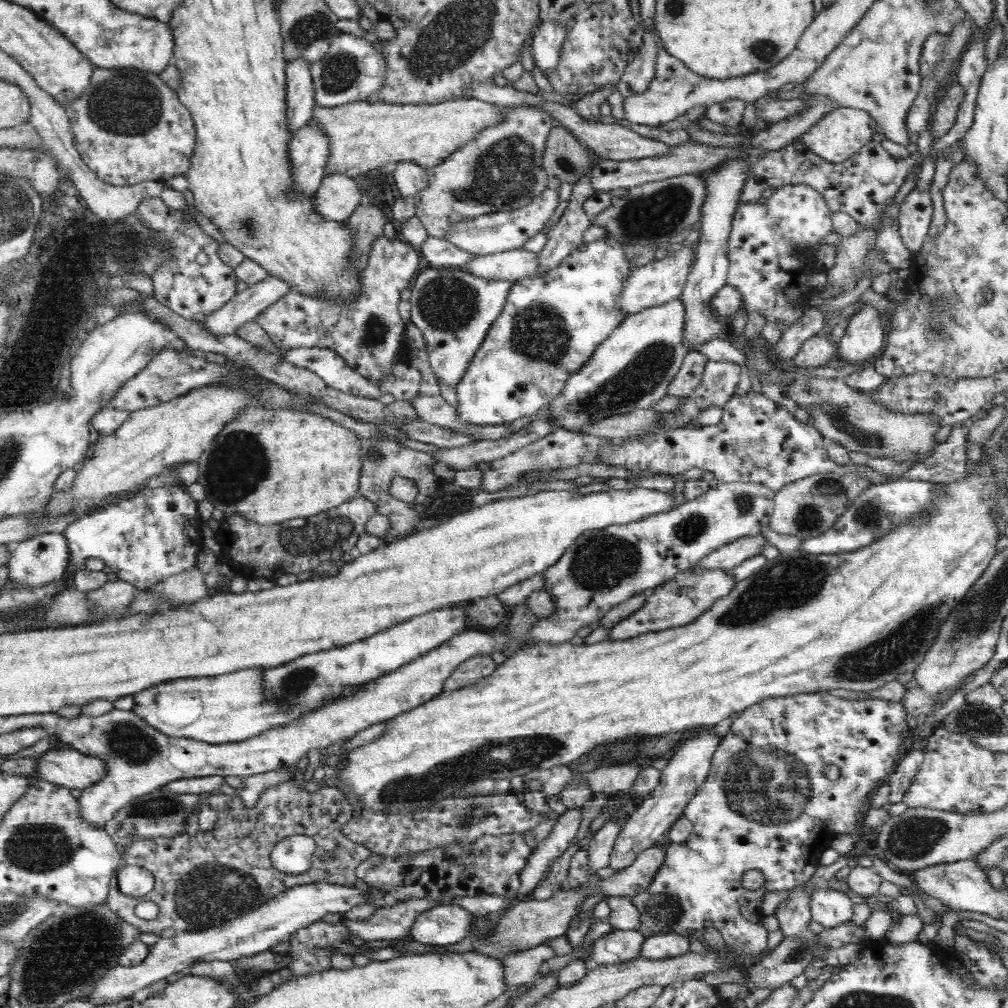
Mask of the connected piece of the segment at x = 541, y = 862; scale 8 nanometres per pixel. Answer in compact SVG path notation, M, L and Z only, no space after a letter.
M567 809L556 820L550 830L536 848L532 849L524 870L520 872L520 886L516 901L528 901L538 884L545 879L549 866L562 856L570 844L577 838L582 812L578 809Z

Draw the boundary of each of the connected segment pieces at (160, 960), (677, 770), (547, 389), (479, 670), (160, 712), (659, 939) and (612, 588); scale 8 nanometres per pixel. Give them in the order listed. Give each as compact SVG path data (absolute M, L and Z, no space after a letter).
M312 883L296 884L284 892L272 897L264 904L257 906L248 913L225 921L224 924L204 929L202 932L179 931L171 938L160 936L157 943L150 946L148 956L142 964L132 966L118 965L97 980L90 992L84 996L93 1006L100 1007L106 1003L126 1002L136 991L146 988L155 982L164 980L170 974L186 972L191 966L201 962L234 961L240 957L250 957L269 951L282 940L291 940L291 935L300 928L306 928L316 921L322 921L326 914L343 914L351 911L355 906L370 905L371 897L378 893L391 902L391 892L375 890L367 885L364 893L362 889L343 884Z
M712 730L698 733L692 739L684 741L678 748L674 750L674 755L668 760L667 766L661 770L661 776L659 778L659 784L650 792L649 797L636 802L632 807L629 816L624 820L618 837L616 838L612 854L610 854L609 867L614 871L622 871L629 864L632 864L636 860L636 856L643 850L650 849L656 842L666 839L666 834L669 832L669 828L683 816L683 810L687 807L692 797L696 794L696 791L700 788L701 784L704 784L709 770L710 760L712 760L712 754L718 748L720 740L716 739L716 735Z
M610 236L602 237L594 242L582 243L576 250L573 250L565 259L556 267L546 270L544 274L536 274L533 277L522 277L511 282L510 290L506 302L504 302L503 311L496 318L490 330L487 332L486 338L483 340L479 350L476 352L471 364L468 366L464 376L460 379L458 386L455 387L457 396L457 405L454 407L459 413L459 419L468 425L476 426L492 426L499 424L507 424L524 418L524 416L536 415L540 408L546 407L551 400L556 399L560 391L564 388L568 376L571 376L580 368L583 368L588 360L593 356L596 347L612 334L615 328L623 322L626 314L622 312L622 306L618 304L619 295L622 294L624 284L628 275L633 271L634 266L628 264L626 256L624 256L624 247L620 241Z
M477 656L466 660L444 681L445 691L459 690L490 676L497 669L491 656Z
M253 668L220 676L184 677L167 681L132 696L134 706L131 711L166 736L208 744L243 741L308 715L309 712L305 712L302 706L294 710L281 710L275 704L265 702L260 674L262 669Z
M662 933L644 939L638 959L669 959L688 951L688 939L674 933Z
M727 482L727 483L718 483L714 487L709 487L709 489L701 495L698 495L692 500L686 500L685 503L674 507L668 512L662 512L658 514L653 514L650 516L644 516L643 519L635 520L628 524L612 524L611 527L606 527L598 531L588 531L586 534L582 534L578 539L569 547L564 555L561 557L561 560L556 562L552 567L549 567L544 573L544 583L546 592L551 594L551 598L554 604L553 613L547 618L542 618L542 616L537 616L532 620L532 624L528 623L527 636L525 637L525 642L521 645L520 648L525 646L537 645L538 642L543 642L544 645L562 645L566 642L571 642L571 640L578 635L578 631L583 628L589 627L591 624L600 621L604 615L612 611L612 608L615 608L618 604L624 603L626 600L642 594L648 590L653 590L655 587L659 587L660 584L668 583L669 580L676 577L676 574L681 571L686 571L688 568L698 566L699 562L702 561L708 553L715 551L717 548L723 547L725 544L730 544L733 540L742 538L742 537L751 537L756 536L762 532L763 528L769 526L769 522L775 507L775 491L772 489L752 482Z

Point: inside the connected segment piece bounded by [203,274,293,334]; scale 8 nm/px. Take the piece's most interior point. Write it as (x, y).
(245, 306)

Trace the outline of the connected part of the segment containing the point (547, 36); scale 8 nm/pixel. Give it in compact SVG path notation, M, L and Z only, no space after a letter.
M554 22L541 23L534 31L531 45L534 67L546 78L550 78L558 66L567 34L568 30L564 25L556 25Z

